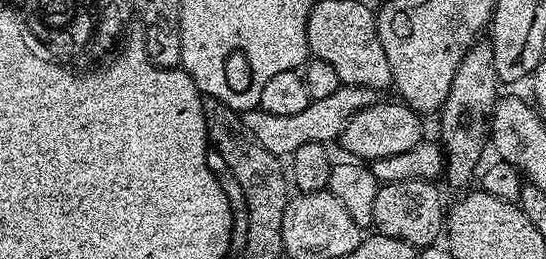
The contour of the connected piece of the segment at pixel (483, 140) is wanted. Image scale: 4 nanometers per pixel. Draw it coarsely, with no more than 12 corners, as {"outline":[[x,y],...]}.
{"outline":[[489,40],[460,59],[440,110],[444,181],[462,191],[500,96]]}

